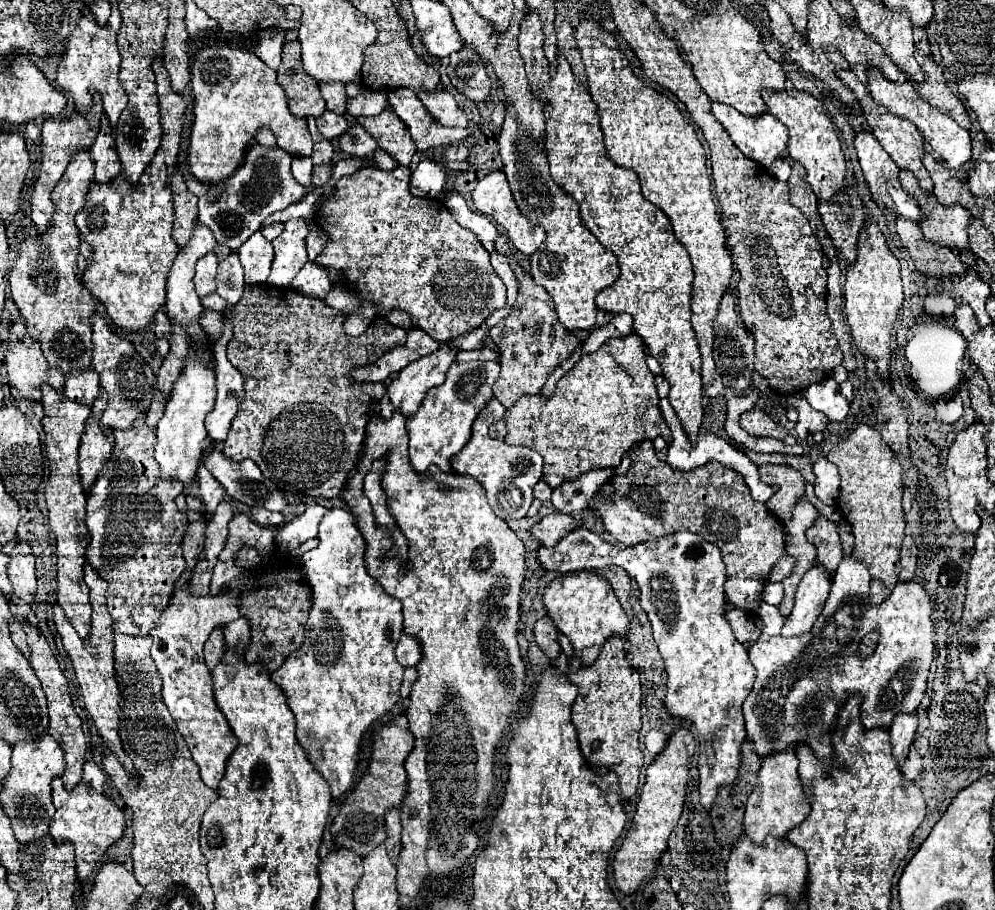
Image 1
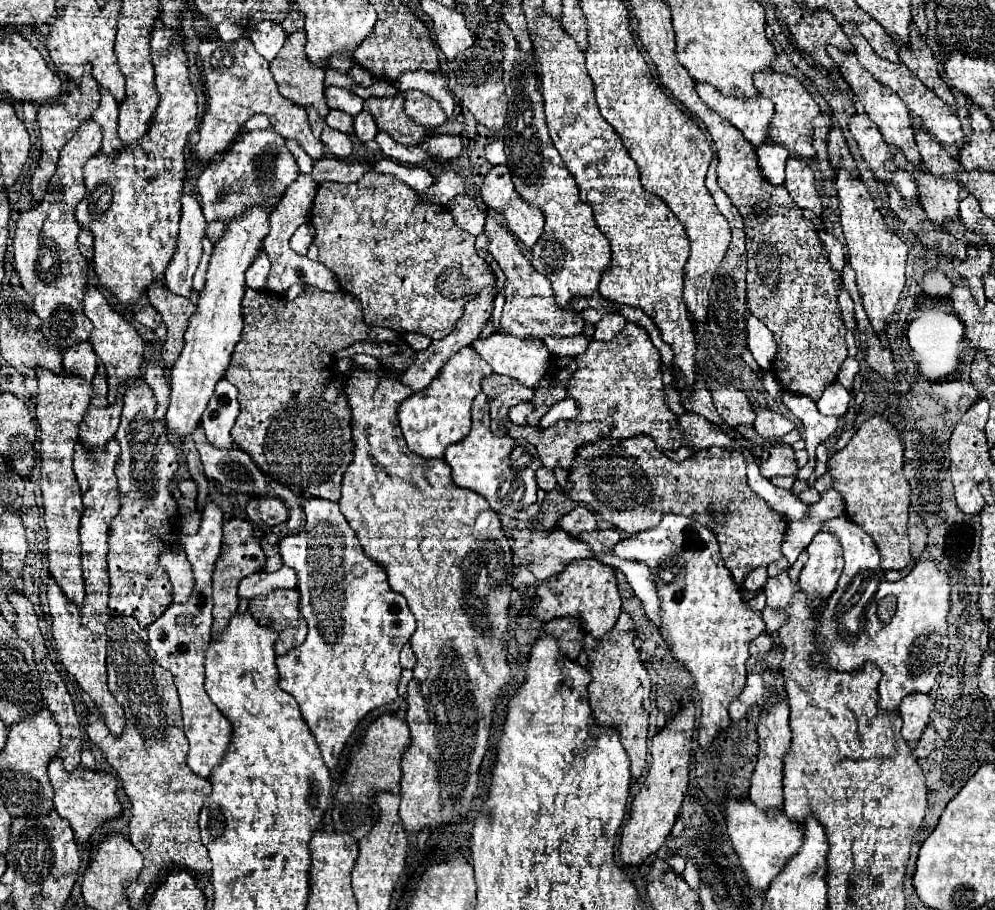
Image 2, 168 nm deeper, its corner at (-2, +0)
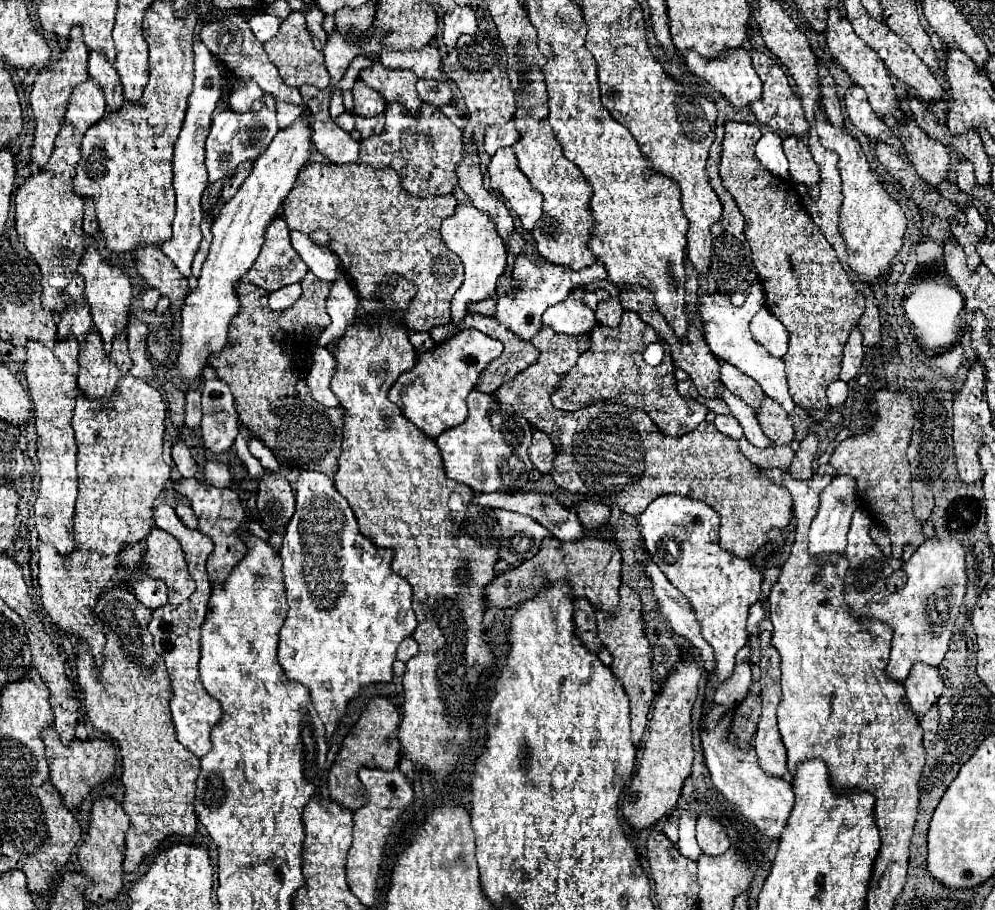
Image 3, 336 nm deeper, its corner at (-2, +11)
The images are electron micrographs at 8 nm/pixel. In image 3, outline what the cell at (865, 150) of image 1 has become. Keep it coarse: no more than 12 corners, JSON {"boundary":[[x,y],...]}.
{"boundary":[[859,85],[845,93],[851,123],[867,137],[901,149],[901,141],[875,115]]}

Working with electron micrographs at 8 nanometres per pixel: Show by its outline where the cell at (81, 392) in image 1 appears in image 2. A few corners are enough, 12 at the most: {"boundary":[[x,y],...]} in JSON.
{"boundary":[[89,344],[67,350],[63,364],[69,374],[91,382],[97,358]]}

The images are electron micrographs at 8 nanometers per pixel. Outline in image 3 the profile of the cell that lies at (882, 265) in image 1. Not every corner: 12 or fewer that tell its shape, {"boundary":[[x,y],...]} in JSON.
{"boundary":[[821,105],[819,141],[839,155],[847,263],[871,283],[907,229],[859,141]]}

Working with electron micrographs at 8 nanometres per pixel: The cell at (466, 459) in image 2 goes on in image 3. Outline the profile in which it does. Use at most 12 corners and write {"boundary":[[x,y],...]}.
{"boundary":[[471,391],[467,419],[435,441],[445,475],[519,491],[533,429]]}

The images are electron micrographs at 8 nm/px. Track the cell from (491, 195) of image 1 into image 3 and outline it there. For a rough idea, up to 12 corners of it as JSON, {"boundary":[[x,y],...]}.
{"boundary":[[513,147],[491,157],[491,187],[523,227],[541,217],[543,195],[517,167]]}

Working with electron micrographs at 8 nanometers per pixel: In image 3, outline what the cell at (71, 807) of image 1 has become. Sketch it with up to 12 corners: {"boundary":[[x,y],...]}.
{"boundary":[[45,727],[49,779],[75,811],[113,775],[115,747],[103,739],[63,745]]}

